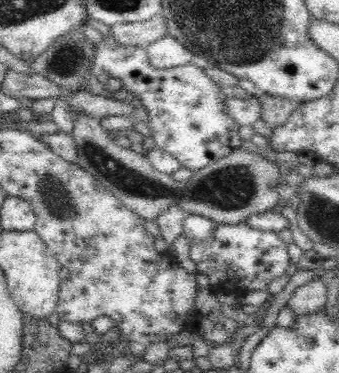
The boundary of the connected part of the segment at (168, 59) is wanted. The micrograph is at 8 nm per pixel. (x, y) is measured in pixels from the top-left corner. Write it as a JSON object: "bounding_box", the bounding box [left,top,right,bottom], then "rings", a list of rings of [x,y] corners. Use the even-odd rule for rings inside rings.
{"bounding_box":[146,35,193,69],"rings":[[[165,35],[146,47],[146,53],[153,68],[169,69],[191,63],[193,54],[174,36]]]}

